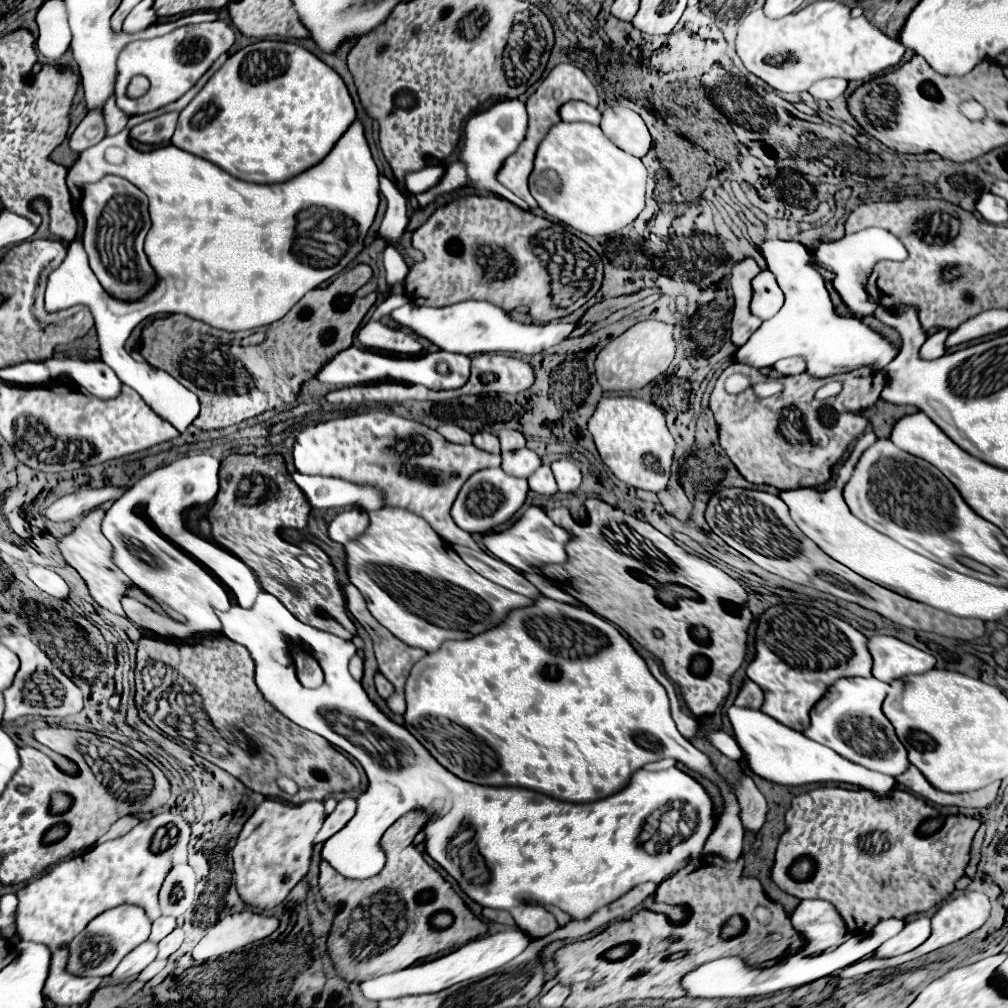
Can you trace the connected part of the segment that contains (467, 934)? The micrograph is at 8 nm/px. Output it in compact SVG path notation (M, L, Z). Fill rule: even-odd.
M408 814L386 830L380 840L386 854L386 866L368 880L350 880L336 872L328 862L320 864L320 894L330 906L338 906L326 946L338 976L348 982L364 982L372 976L408 968L418 960L452 950L454 946L460 948L468 940L488 934L488 926L468 910L450 882L442 880L442 876L424 860L422 852L414 848L414 836L424 828L426 820L426 814ZM424 892L430 894L430 900L426 902L420 900ZM436 912L450 912L454 924L446 930L432 928L430 918Z

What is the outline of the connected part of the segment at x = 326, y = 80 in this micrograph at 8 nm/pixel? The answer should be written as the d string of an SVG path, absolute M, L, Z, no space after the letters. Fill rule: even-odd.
M262 40L238 50L218 72L214 72L206 86L180 112L172 144L220 166L240 180L274 184L290 180L302 170L318 164L354 122L354 118L356 108L346 84L330 66L298 44Z

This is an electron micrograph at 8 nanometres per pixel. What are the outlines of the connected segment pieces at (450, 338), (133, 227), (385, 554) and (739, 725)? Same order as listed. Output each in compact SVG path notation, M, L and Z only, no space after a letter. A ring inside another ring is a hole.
M408 302L390 312L392 320L414 330L418 336L424 336L440 350L460 352L460 354L484 354L484 352L512 352L512 354L538 354L568 338L578 322L550 322L550 324L520 324L510 320L504 310L490 302L460 302L444 308L422 308L414 302Z
M108 174L102 178L102 182L94 182L82 188L80 198L80 214L84 218L84 232L82 242L84 250L88 254L88 262L104 290L118 298L118 300L140 300L144 298L154 286L156 286L156 272L148 264L146 254L142 252L142 244L146 238L146 232L150 230L150 218L148 218L148 198L144 192L140 192L134 184L128 180ZM100 222L116 222L116 252L110 258L98 256L96 250L96 230L100 230ZM120 228L120 234L118 234ZM144 272L144 274L142 274Z
M386 506L370 512L370 526L366 528L366 532L358 540L348 542L344 550L348 580L362 592L372 616L396 638L404 640L408 646L422 648L426 652L436 652L444 640L464 640L482 634L498 626L504 620L504 612L508 614L514 608L532 604L530 598L520 596L512 590L504 590L502 586L476 574L444 540L440 540L440 536L426 520L404 508Z
M732 706L730 718L734 724L734 736L738 746L744 754L746 766L760 778L780 784L780 786L806 786L806 784L824 784L824 782L844 782L844 784L858 784L864 790L872 790L880 796L890 794L896 780L892 776L872 772L864 766L852 764L850 760L842 758L834 750L808 740L802 732L786 728L784 724L776 722L774 718L766 716L760 710L748 710Z

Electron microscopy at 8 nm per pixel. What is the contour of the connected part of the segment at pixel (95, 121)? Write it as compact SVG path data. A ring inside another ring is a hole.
M88 114L72 132L70 136L70 150L74 152L84 152L86 148L98 144L106 136L106 126L102 114Z

